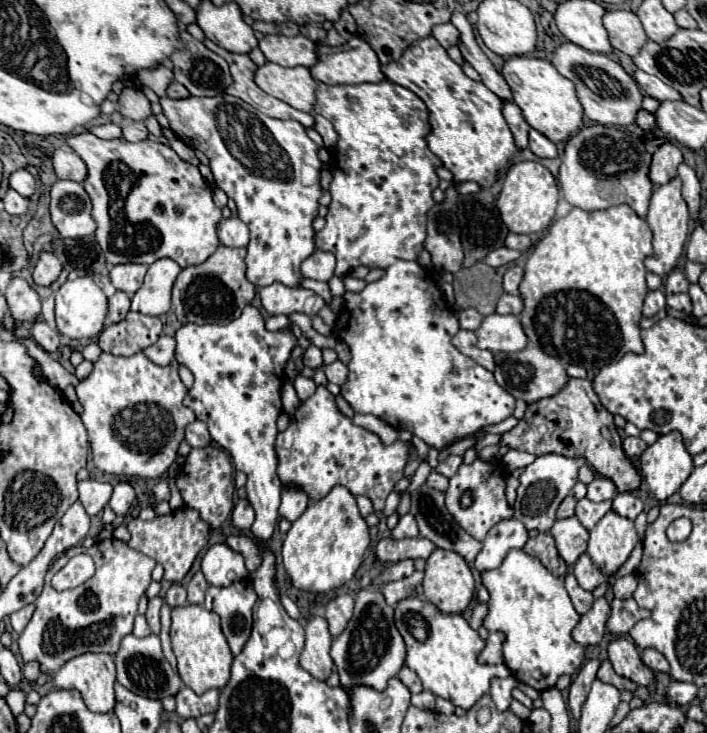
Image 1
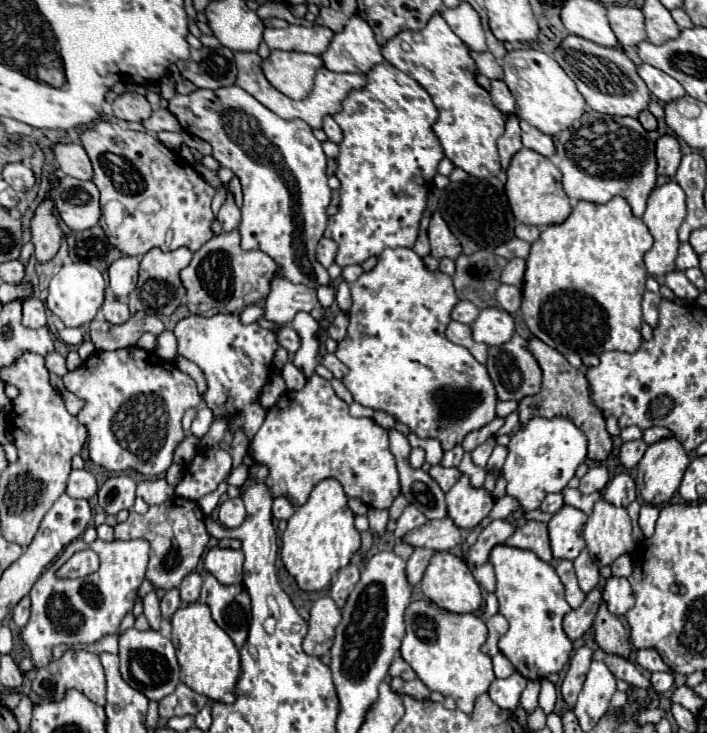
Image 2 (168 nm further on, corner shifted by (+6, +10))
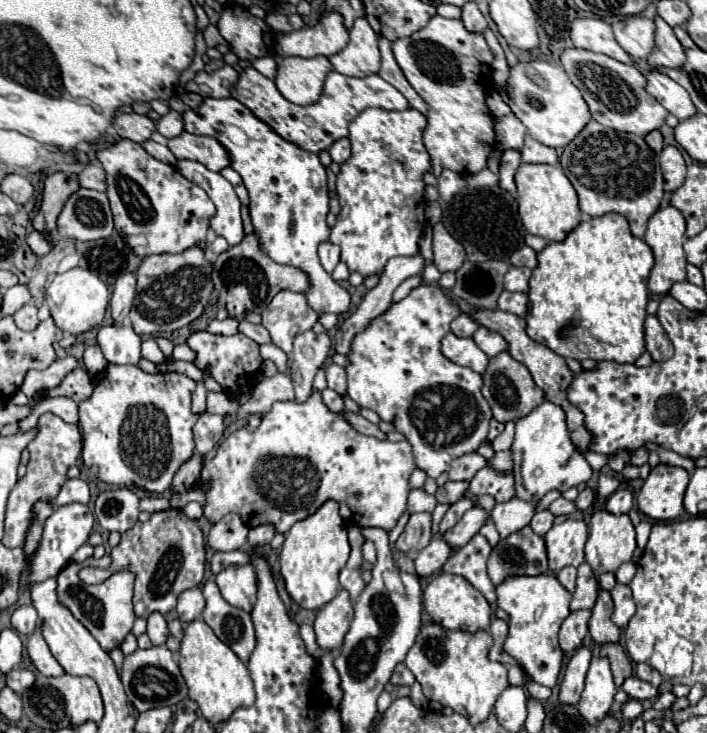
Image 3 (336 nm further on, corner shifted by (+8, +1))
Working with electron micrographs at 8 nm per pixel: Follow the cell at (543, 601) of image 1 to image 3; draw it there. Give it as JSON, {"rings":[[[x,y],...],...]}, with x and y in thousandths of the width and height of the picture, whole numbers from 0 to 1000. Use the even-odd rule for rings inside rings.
{"rings":[[[782,782],[760,787],[714,787],[714,793],[703,798],[703,828],[720,839],[720,866],[711,880],[714,891],[720,891],[737,907],[751,929],[779,940],[788,935],[796,907],[796,888],[788,877],[788,864],[793,850],[808,836],[805,823],[808,809]]]}

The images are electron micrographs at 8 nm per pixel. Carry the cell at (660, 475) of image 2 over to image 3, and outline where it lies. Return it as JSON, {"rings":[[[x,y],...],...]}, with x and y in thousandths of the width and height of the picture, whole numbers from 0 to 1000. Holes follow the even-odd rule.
{"rings":[[[932,632],[921,640],[901,675],[904,697],[929,711],[960,705],[966,697],[966,673],[972,659],[975,645],[966,637]]]}

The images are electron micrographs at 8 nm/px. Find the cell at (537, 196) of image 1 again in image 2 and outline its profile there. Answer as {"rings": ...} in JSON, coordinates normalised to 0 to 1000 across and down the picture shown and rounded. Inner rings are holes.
{"rings":[[[737,202],[720,229],[717,229],[717,270],[728,297],[740,306],[751,308],[779,308],[793,306],[808,292],[808,278],[802,265],[793,254],[793,235],[791,229],[771,213],[751,207],[748,202]]]}

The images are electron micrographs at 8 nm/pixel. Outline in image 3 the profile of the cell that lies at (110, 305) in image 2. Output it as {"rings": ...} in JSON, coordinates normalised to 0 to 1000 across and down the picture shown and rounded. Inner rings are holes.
{"rings":[[[151,443],[140,449],[137,468],[154,495],[194,498],[199,490],[199,460],[185,443]]]}

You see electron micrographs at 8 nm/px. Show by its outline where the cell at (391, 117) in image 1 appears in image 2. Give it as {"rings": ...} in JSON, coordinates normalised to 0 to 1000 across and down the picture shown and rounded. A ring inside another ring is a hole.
{"rings":[[[547,85],[533,87],[519,101],[516,120],[494,126],[485,136],[485,150],[471,158],[485,177],[485,194],[479,196],[477,213],[479,229],[474,235],[482,246],[482,276],[479,289],[465,297],[465,308],[460,314],[460,322],[479,333],[474,352],[479,363],[488,366],[494,360],[513,360],[522,349],[536,349],[545,338],[584,338],[593,319],[593,303],[604,281],[604,265],[618,237],[618,224],[627,216],[621,191],[612,183],[618,158],[621,156],[615,153],[615,142],[610,142],[610,131],[604,131],[604,126],[573,98],[564,98]]]}

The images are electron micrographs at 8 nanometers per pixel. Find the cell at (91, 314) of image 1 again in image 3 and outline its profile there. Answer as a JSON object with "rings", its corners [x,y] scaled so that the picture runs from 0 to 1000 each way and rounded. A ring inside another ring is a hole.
{"rings":[[[106,364],[95,372],[81,375],[72,383],[72,389],[66,392],[66,416],[72,422],[72,432],[75,432],[78,443],[86,452],[100,454],[100,457],[115,457],[115,454],[137,446],[146,438],[151,413],[154,413],[151,389],[137,375],[132,375],[129,370],[115,367],[115,364]]]}

